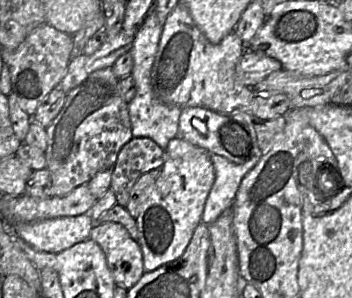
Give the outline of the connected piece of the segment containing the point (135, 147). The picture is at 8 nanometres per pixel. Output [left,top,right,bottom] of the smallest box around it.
[111,137,166,208]

